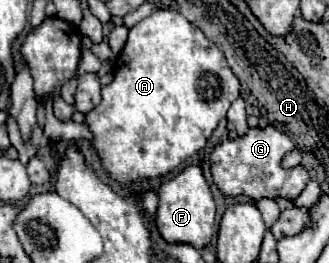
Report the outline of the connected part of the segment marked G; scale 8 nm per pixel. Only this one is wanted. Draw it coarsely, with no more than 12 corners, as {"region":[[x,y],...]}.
{"region":[[250,128],[212,150],[224,196],[294,202],[310,176],[282,168],[294,142]]}

